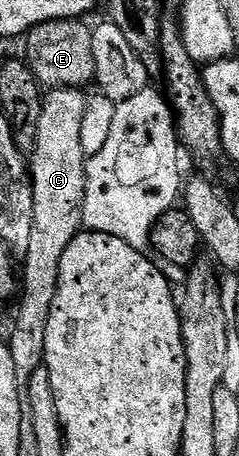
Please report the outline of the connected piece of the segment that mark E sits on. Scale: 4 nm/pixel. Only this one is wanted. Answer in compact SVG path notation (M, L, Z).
M54 20L41 23L26 35L27 56L31 72L39 80L42 87L78 88L95 80L96 68L93 55L92 27L83 20Z

